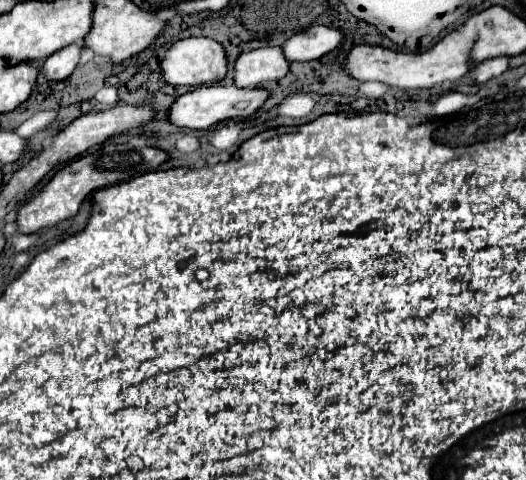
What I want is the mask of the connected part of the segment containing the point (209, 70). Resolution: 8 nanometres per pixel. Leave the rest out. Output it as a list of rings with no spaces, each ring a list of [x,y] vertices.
[[[184,38],[174,42],[158,64],[162,70],[162,80],[172,86],[202,86],[208,82],[218,82],[226,76],[224,48],[210,38]]]

